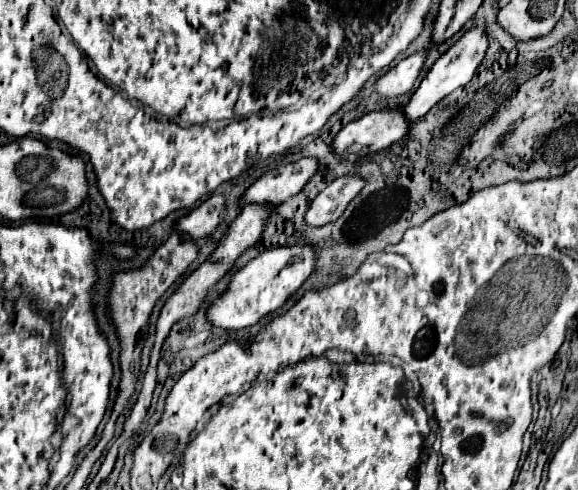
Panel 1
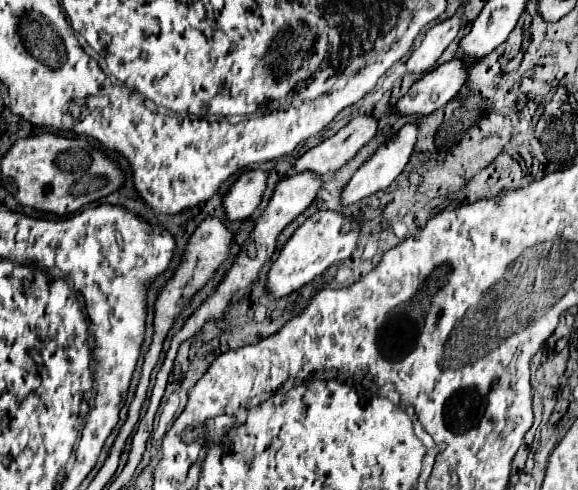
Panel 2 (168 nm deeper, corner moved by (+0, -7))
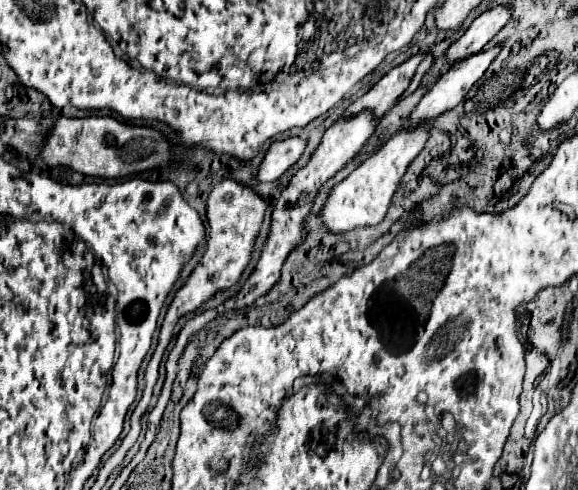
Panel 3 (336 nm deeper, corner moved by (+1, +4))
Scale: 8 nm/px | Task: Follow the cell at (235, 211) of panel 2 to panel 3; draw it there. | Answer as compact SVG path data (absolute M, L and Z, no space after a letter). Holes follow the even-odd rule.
M288 137L284 141L272 143L262 165L258 167L256 183L278 179L286 169L290 169L302 157L306 145L308 145L308 139L302 139L302 137Z

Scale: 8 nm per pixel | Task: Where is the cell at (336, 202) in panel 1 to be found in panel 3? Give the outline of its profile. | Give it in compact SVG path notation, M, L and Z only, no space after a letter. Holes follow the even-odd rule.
M494 45L488 51L482 51L474 57L468 57L466 61L454 65L448 73L440 77L440 81L422 97L420 105L412 111L410 119L404 123L404 127L416 127L424 119L434 119L438 113L444 113L452 107L456 107L470 87L486 73L494 57L500 53L502 45Z

